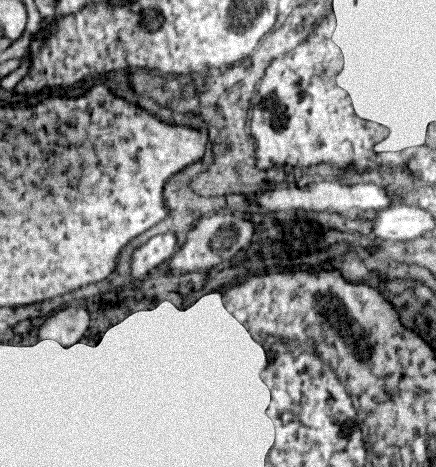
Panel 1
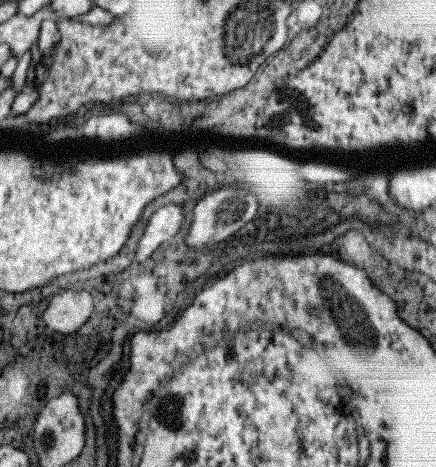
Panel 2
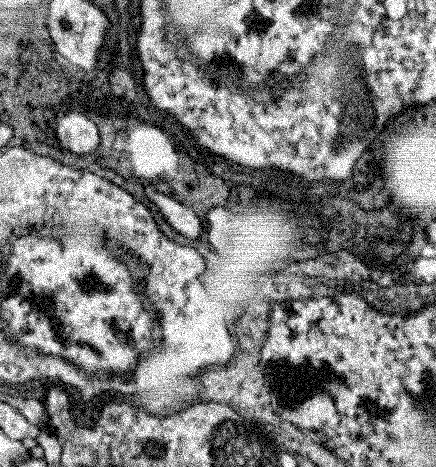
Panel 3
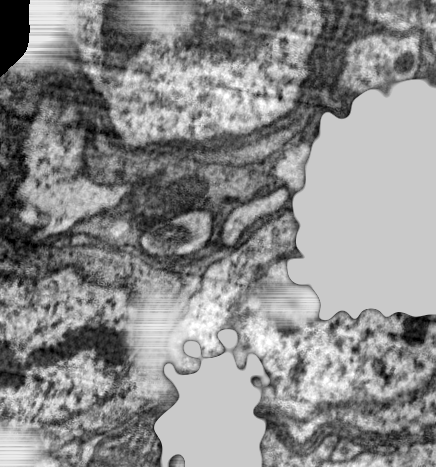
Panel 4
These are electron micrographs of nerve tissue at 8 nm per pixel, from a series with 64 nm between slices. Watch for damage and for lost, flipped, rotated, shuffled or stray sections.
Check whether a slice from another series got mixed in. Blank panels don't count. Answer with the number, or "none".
none

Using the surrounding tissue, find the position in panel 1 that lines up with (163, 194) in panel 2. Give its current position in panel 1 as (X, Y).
(164, 223)

